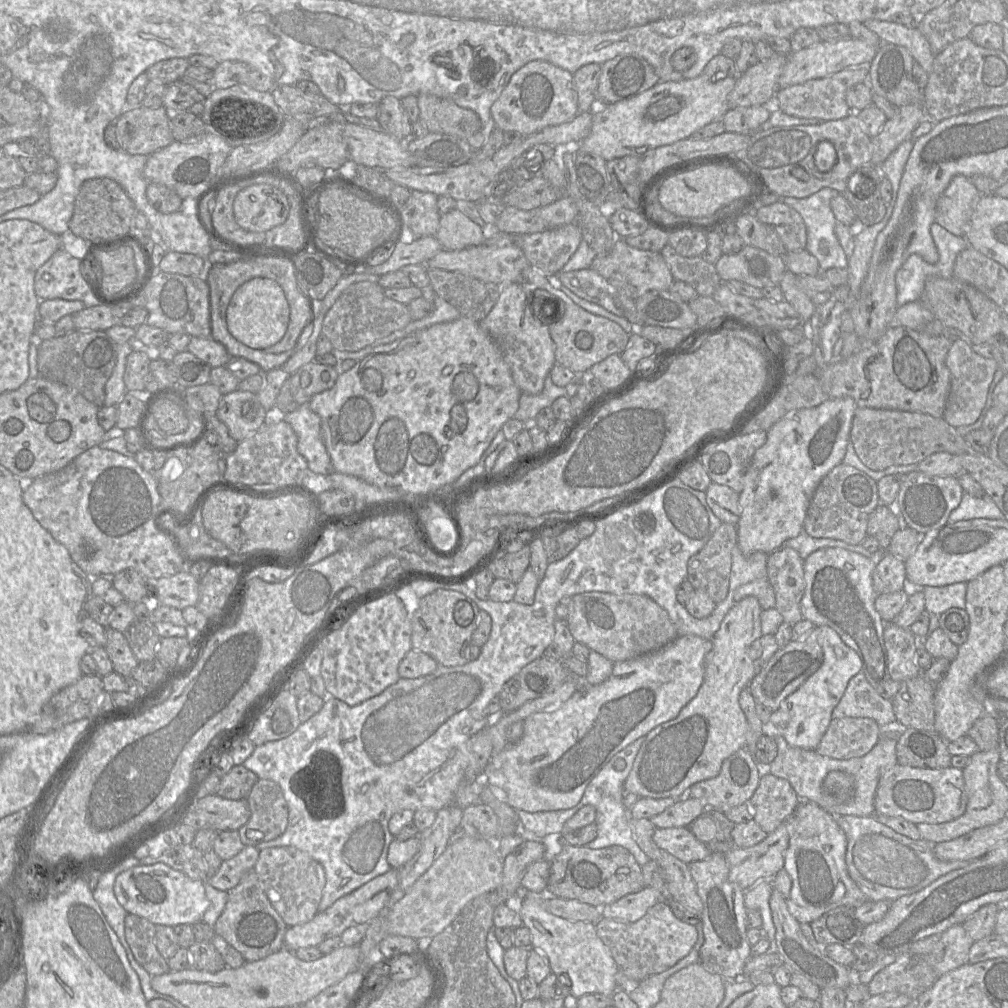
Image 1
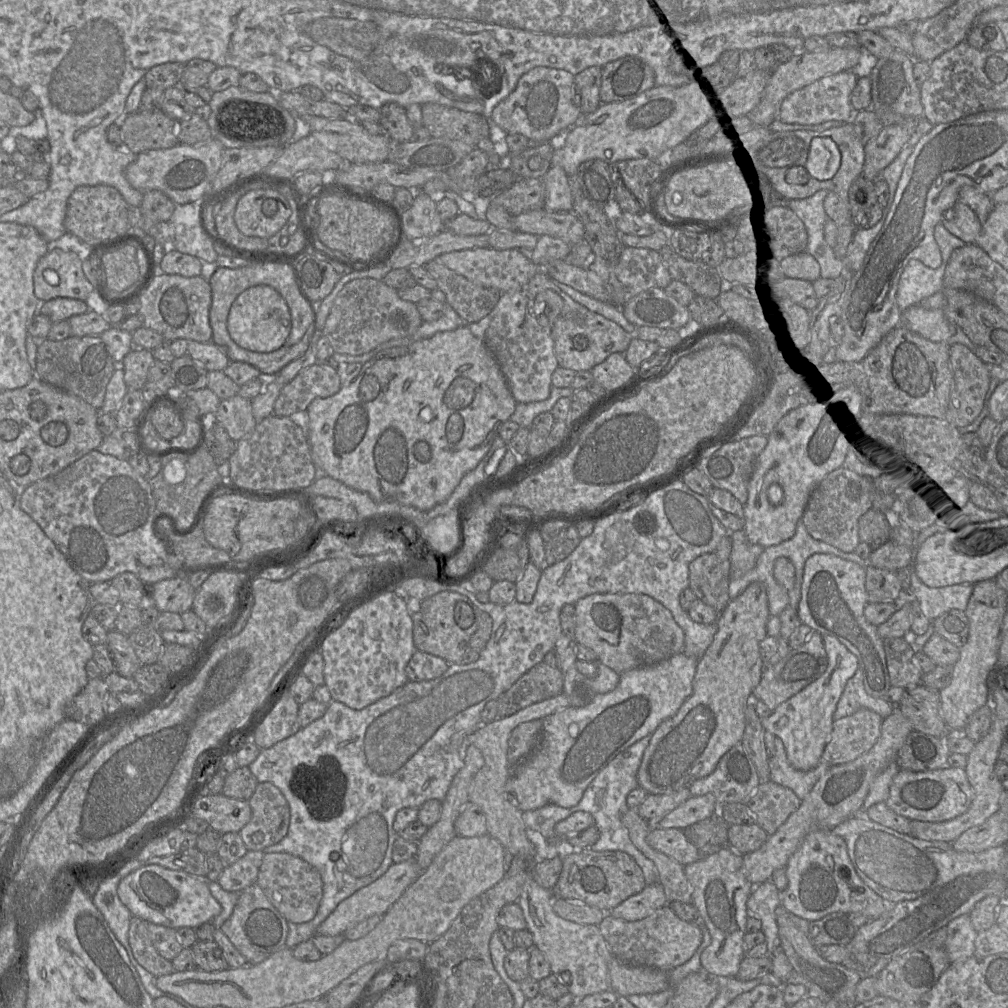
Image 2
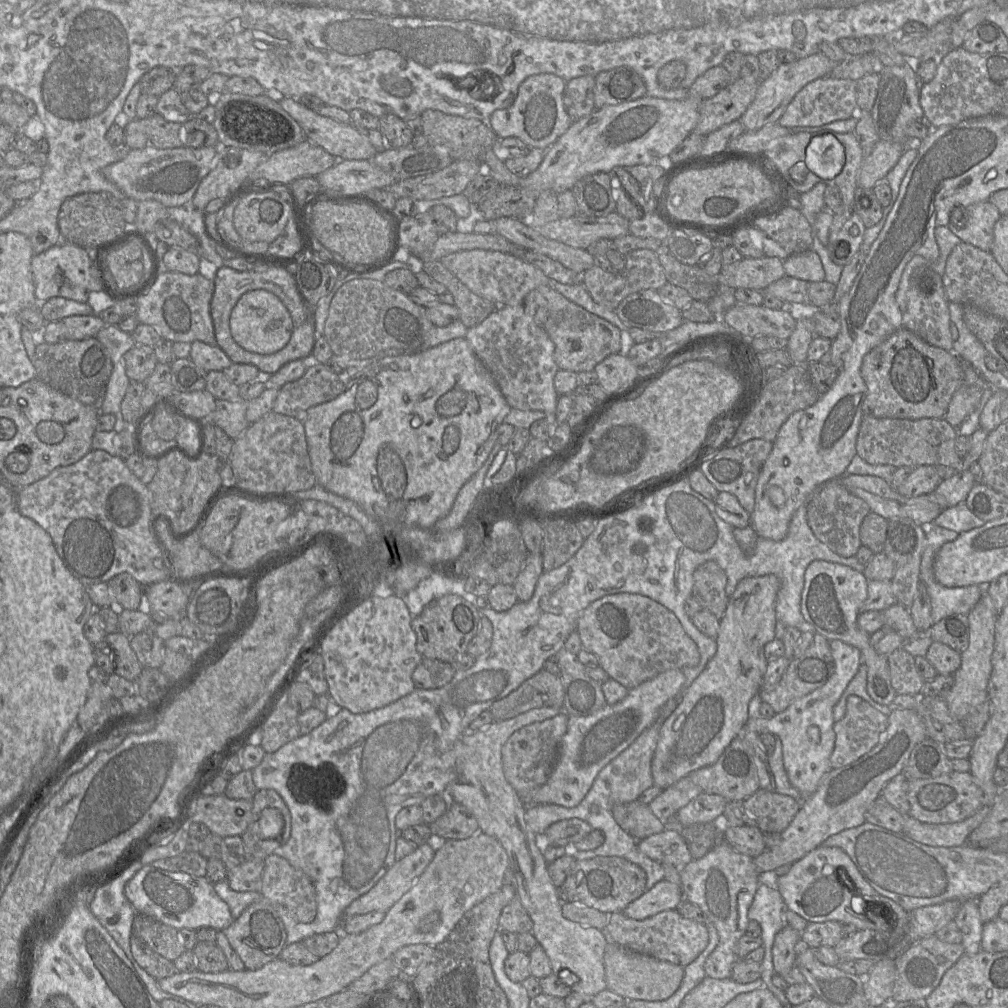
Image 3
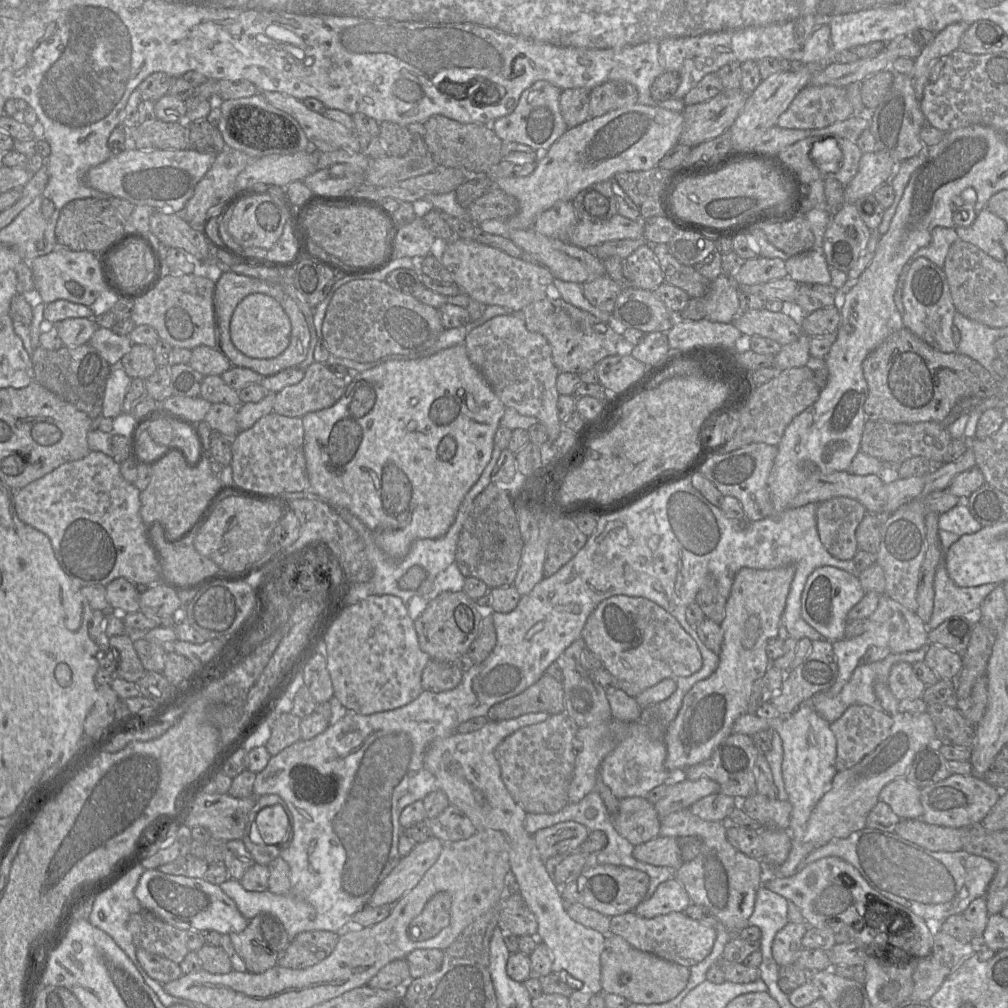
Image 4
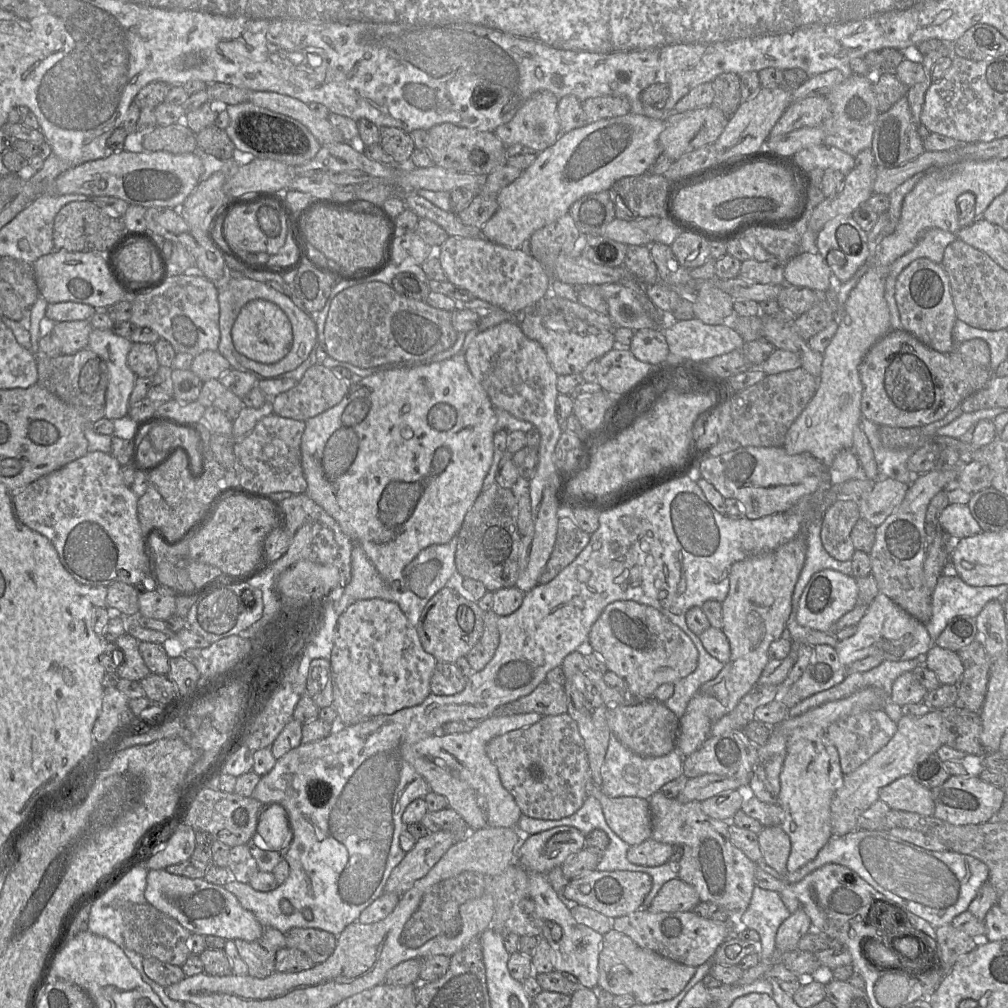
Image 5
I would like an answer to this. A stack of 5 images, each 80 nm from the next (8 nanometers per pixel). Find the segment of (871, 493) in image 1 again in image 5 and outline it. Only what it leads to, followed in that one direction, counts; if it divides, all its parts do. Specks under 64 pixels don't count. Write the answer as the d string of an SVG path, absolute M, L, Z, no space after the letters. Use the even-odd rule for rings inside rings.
M851 499L837 500L824 511L820 537L831 557L839 561L851 561L855 548L850 534L859 519L858 503Z

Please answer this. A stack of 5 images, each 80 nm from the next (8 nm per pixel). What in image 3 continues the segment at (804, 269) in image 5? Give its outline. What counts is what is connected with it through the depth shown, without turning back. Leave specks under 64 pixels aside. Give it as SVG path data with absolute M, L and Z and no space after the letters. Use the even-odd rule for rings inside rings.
M812 249L792 254L783 260L785 274L807 282L825 280L820 256Z

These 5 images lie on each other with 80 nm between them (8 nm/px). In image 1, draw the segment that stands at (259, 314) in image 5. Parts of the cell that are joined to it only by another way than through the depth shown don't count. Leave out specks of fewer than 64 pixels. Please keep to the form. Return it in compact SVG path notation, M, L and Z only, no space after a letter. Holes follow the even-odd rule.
M255 277L237 288L226 312L231 335L253 349L265 349L278 343L285 335L290 320L290 307L281 286L272 279Z

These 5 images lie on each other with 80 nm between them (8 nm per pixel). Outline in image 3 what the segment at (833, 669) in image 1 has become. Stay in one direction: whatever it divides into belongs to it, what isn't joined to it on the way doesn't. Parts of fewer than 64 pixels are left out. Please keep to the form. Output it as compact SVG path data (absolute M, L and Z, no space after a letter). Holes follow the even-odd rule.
M840 640L829 641L829 646L835 668L825 685L794 700L786 710L770 718L761 717L753 711L745 725L745 728L759 734L769 732L780 737L784 768L791 785L802 795L802 800L817 790L831 769L830 757L835 746L833 708L861 665L861 653L857 648Z

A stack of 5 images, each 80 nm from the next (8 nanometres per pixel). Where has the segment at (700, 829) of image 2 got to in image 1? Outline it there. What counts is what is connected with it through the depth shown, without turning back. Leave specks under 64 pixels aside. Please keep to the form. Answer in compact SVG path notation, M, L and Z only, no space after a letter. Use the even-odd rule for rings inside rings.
M706 809L688 828L712 854L726 854L734 845L731 832L736 824L719 809Z

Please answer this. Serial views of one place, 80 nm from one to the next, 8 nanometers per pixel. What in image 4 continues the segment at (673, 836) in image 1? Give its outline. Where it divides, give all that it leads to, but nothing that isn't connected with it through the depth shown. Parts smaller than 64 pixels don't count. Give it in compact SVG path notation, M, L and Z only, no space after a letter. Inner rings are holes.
M658 836L634 846L635 859L654 866L677 869L682 864L681 851L676 838Z

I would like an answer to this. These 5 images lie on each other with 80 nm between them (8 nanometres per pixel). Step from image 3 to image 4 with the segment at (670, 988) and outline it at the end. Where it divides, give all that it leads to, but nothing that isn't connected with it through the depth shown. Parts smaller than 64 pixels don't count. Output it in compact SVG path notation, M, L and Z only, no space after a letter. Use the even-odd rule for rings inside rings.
M606 935L601 954L601 993L617 994L632 1003L664 1003L675 998L686 987L689 977L689 968L640 951L621 936Z

